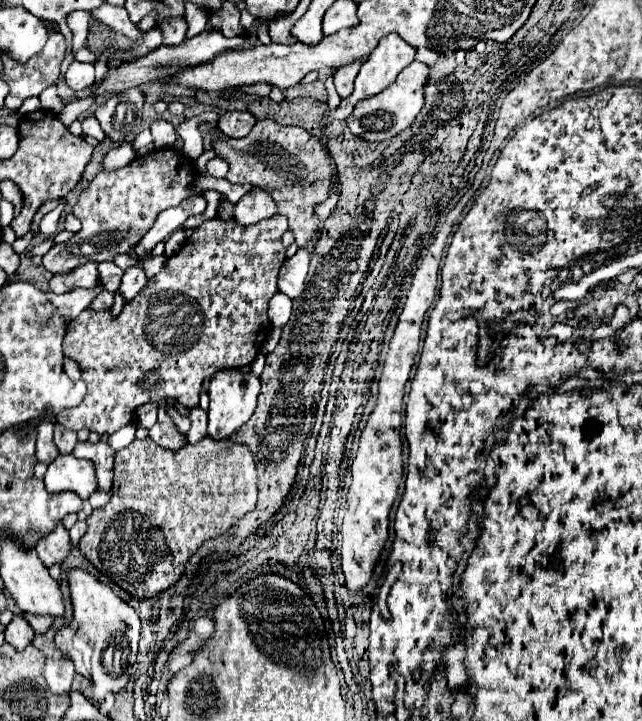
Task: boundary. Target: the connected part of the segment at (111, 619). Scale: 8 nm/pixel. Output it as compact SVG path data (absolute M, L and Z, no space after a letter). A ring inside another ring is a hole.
M82 568L68 570L68 586L74 616L68 626L62 626L56 636L56 648L74 660L76 672L86 676L94 690L94 700L102 702L108 692L118 692L130 678L130 666L136 660L140 618L134 608L124 602L110 586L100 584L94 574Z

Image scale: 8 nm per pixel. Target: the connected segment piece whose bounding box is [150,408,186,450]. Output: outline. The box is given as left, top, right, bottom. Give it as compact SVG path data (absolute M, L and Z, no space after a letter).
M164 408L158 410L158 422L150 428L150 438L158 446L168 448L168 450L180 450L186 444L186 436L178 432L178 428L174 426L174 422L170 420Z

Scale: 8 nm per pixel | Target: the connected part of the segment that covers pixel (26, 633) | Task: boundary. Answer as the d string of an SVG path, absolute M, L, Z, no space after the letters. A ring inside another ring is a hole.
M22 614L14 616L12 622L6 626L6 642L12 644L16 650L24 650L30 644L32 636L34 636L34 630Z

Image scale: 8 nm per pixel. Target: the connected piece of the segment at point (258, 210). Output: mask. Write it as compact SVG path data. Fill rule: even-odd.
M254 186L252 192L244 194L240 198L240 202L234 206L234 220L240 226L248 226L248 224L256 224L264 218L270 218L276 212L278 210L276 210L272 196L268 192L264 192L262 188Z

